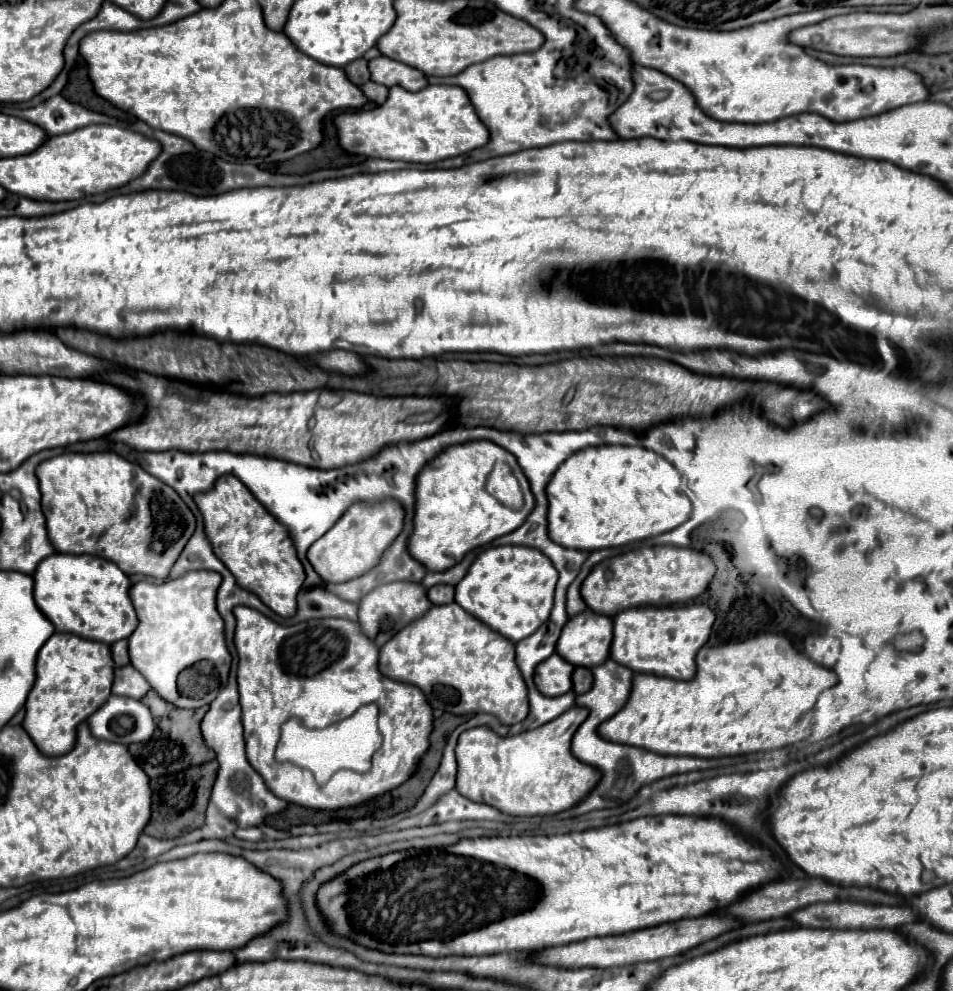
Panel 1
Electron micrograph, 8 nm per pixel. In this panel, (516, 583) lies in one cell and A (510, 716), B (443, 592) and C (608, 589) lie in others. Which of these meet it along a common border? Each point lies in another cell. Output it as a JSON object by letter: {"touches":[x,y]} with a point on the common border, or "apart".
{"A":{"touches":[484,622]},"B":{"touches":[454,593]},"C":"apart"}

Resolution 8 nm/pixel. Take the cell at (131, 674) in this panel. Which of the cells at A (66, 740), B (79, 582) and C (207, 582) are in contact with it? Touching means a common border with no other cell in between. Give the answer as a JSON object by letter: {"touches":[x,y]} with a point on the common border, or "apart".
{"A":{"touches":[113,680]},"B":"apart","C":{"touches":[141,674]}}

